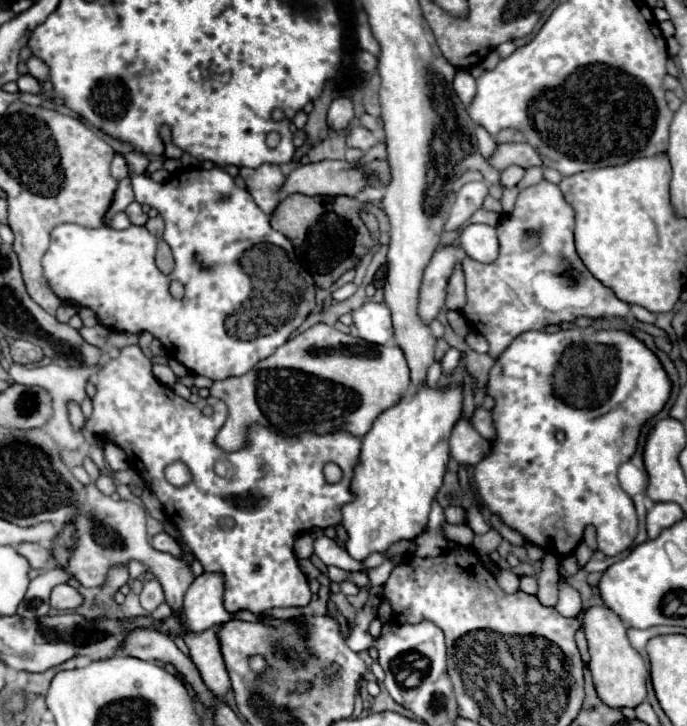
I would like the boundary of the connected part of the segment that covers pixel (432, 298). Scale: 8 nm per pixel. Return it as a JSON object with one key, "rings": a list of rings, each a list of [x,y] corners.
{"rings":[[[447,246],[443,250],[437,250],[429,266],[425,268],[423,282],[419,288],[419,304],[417,304],[417,314],[425,324],[431,324],[437,318],[439,310],[445,306],[445,288],[457,258],[459,258],[459,250]]]}

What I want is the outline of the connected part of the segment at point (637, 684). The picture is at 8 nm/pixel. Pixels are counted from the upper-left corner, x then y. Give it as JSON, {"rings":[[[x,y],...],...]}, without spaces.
{"rings":[[[593,606],[583,616],[583,630],[589,642],[589,670],[599,698],[609,708],[635,708],[647,698],[647,668],[641,654],[627,640],[627,626],[605,606]]]}

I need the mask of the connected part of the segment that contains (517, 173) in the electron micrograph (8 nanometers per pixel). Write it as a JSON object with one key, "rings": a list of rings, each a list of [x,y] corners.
{"rings":[[[509,166],[509,168],[505,168],[501,172],[501,184],[507,186],[507,188],[513,188],[513,186],[517,186],[517,182],[523,176],[525,176],[525,168],[521,168],[521,166]]]}

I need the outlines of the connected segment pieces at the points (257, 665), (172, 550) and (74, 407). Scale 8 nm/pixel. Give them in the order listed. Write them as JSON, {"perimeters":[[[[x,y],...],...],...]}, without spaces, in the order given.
{"perimeters":[[[[263,654],[249,656],[249,666],[251,666],[251,670],[253,670],[255,674],[263,674],[263,672],[269,670],[269,664],[267,664],[267,660],[265,660]]],[[[165,532],[155,534],[155,536],[151,538],[151,546],[157,548],[157,550],[161,550],[161,552],[169,552],[169,554],[173,554],[173,556],[181,556],[181,546],[177,544],[177,540],[173,540],[173,538],[171,538],[169,534],[165,534]]],[[[69,402],[69,420],[75,432],[81,432],[85,426],[85,416],[81,412],[81,406],[77,402]]]]}

